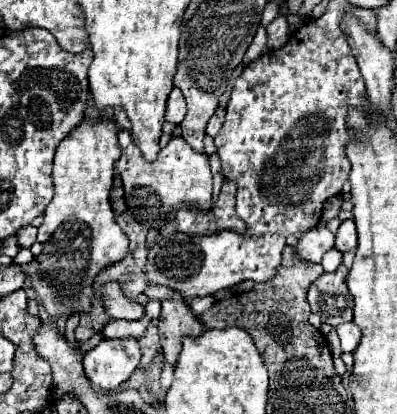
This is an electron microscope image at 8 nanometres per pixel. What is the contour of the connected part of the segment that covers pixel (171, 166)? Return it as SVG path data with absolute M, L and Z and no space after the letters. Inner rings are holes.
M128 130L118 132L118 146L122 150L122 156L116 162L116 170L124 180L128 212L132 212L138 218L138 222L146 224L148 228L158 228L158 226L166 224L166 218L168 218L172 206L176 206L178 202L192 202L204 210L208 210L212 206L212 172L208 166L208 156L192 150L188 146L188 142L184 142L184 138L172 136L168 146L164 146L160 150L156 162L144 160L144 156L140 154L140 148L136 146L134 138L130 138ZM134 184L148 184L148 186L144 186L146 190L140 190L140 186L134 186ZM142 210L146 214L138 214Z

